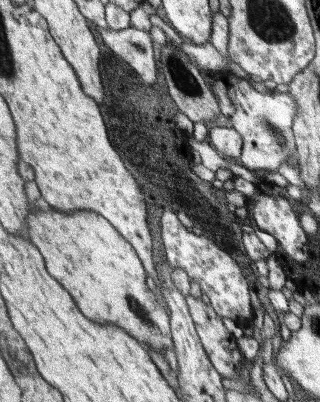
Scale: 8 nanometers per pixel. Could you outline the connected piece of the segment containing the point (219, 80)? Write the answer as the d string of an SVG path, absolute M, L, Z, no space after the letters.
M218 71L213 76L214 94L219 101L223 115L230 119L230 126L243 136L245 141L242 156L238 162L257 173L278 171L291 156L298 154L296 138L294 138L294 123L299 111L299 104L288 92L271 90L264 93L256 90L244 76Z

